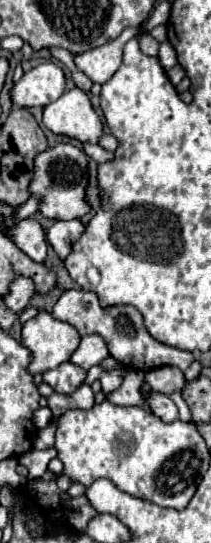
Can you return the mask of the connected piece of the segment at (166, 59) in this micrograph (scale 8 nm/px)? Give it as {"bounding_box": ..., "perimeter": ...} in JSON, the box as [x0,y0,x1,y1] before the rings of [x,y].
{"bounding_box":[158,41,178,71],"perimeter":[[[164,41],[164,43],[160,45],[158,59],[160,59],[160,65],[162,65],[164,71],[170,71],[170,69],[178,63],[178,61],[176,61],[176,51],[174,51],[174,47],[172,47],[168,41]]]}

